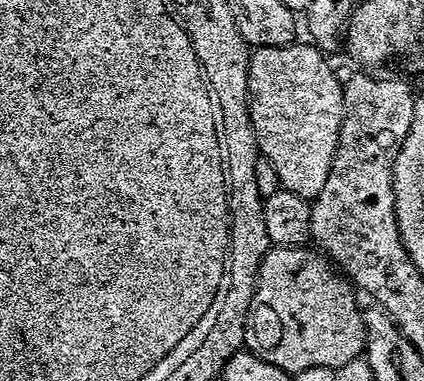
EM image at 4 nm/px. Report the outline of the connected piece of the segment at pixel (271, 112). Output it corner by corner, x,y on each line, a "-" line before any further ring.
257,46
251,50
249,68
249,101
251,119
259,145
258,153
272,160
282,189
297,196
314,200
328,189
336,165
335,153
341,150
341,135
345,107
343,105
344,83
331,71
325,54
318,46

